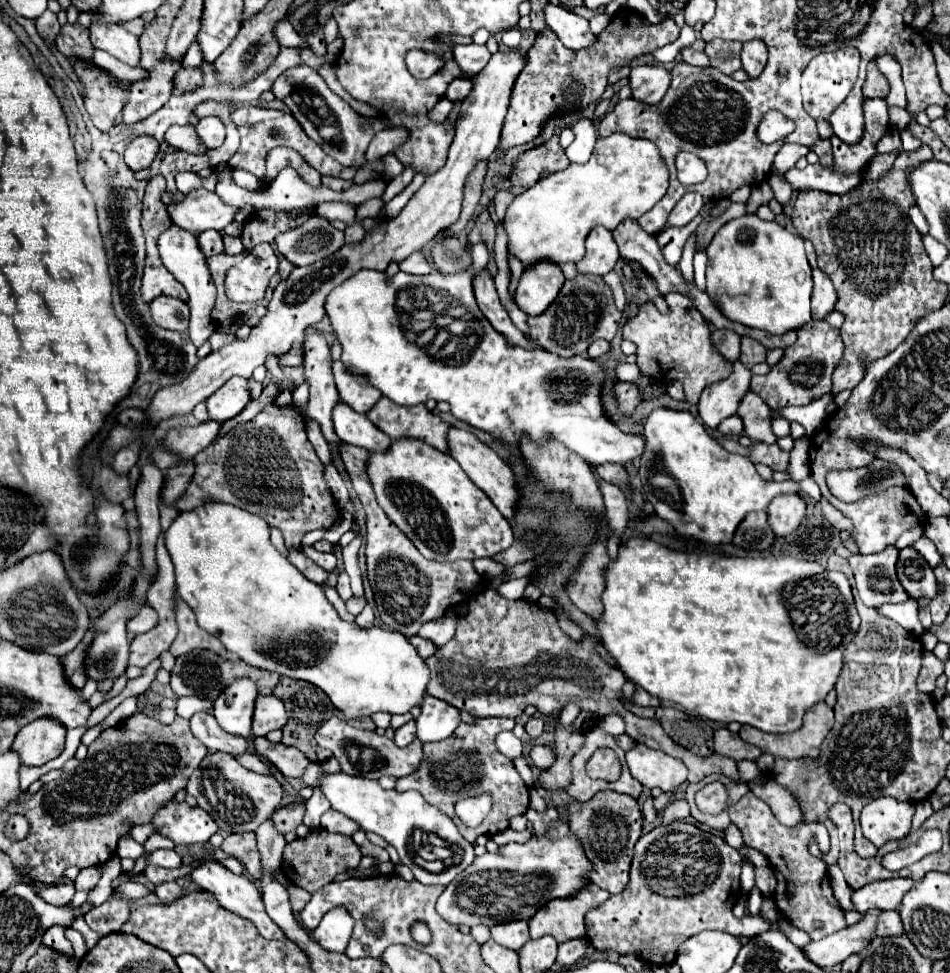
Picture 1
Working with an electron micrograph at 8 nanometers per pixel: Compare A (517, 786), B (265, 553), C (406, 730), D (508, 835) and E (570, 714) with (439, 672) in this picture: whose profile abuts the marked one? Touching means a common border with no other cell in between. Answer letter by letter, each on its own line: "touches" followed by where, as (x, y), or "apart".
A: touches (495, 716)
B: touches (429, 677)
C: apart
D: apart
E: touches (571, 703)

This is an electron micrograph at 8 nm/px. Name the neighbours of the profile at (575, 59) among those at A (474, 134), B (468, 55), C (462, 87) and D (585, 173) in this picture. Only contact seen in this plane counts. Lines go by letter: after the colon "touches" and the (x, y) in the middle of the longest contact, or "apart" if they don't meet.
A: touches (509, 101)
B: apart
C: apart
D: apart

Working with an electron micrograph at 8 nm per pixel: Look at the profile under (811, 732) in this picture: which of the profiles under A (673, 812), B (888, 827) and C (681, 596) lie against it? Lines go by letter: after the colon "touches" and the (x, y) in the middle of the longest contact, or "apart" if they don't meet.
A: apart
B: apart
C: touches (788, 732)

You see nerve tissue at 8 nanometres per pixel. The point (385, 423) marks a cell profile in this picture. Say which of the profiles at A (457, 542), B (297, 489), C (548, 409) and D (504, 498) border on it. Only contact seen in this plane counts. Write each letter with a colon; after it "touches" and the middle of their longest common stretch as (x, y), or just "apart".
A: touches (422, 441)
B: apart
C: touches (399, 403)
D: touches (446, 439)

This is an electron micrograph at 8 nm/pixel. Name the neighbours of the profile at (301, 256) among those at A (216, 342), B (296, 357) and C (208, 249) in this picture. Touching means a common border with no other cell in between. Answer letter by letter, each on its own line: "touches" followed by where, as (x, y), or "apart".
A: apart
B: apart
C: apart

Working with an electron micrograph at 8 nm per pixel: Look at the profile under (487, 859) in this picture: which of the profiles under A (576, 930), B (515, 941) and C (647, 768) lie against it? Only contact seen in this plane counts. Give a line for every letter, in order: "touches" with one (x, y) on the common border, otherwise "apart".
A: touches (557, 897)
B: touches (508, 921)
C: apart

